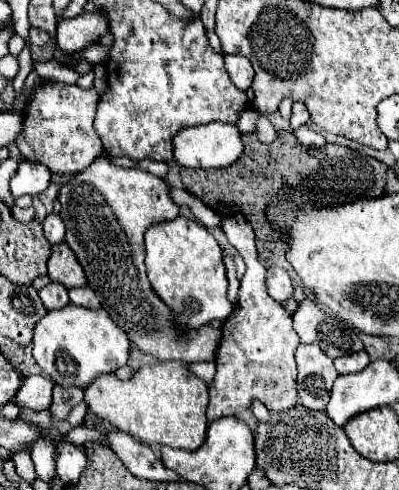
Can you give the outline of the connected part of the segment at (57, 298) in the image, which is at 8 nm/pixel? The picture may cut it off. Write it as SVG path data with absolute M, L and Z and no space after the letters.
M51 282L45 288L39 290L39 296L45 304L47 310L61 310L69 304L69 296L67 296L67 288L59 282Z

